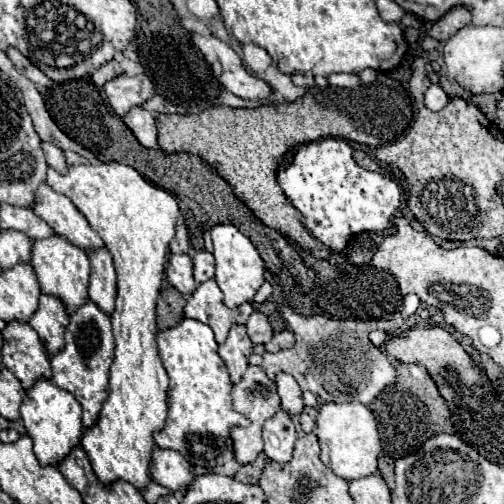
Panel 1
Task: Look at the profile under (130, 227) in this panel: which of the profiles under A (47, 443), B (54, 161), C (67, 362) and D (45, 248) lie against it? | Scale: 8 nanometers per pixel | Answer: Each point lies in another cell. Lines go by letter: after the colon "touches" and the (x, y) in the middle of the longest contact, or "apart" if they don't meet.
A: touches (81, 435)
B: touches (58, 171)
C: touches (108, 373)
D: apart

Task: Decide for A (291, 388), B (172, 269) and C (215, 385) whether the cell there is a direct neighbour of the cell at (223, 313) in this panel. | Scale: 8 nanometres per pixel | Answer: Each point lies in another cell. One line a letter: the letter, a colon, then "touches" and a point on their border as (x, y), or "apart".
A: apart
B: touches (193, 291)
C: touches (207, 325)

